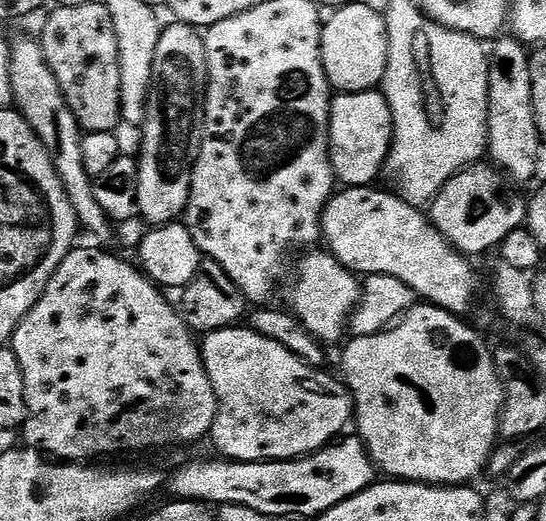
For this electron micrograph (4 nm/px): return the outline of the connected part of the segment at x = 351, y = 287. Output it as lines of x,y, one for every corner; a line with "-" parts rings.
311,249
302,256
299,272
295,275
295,288
291,291
290,310
324,345
338,341
347,331
347,321
359,304
361,283
356,272
335,260
326,250

